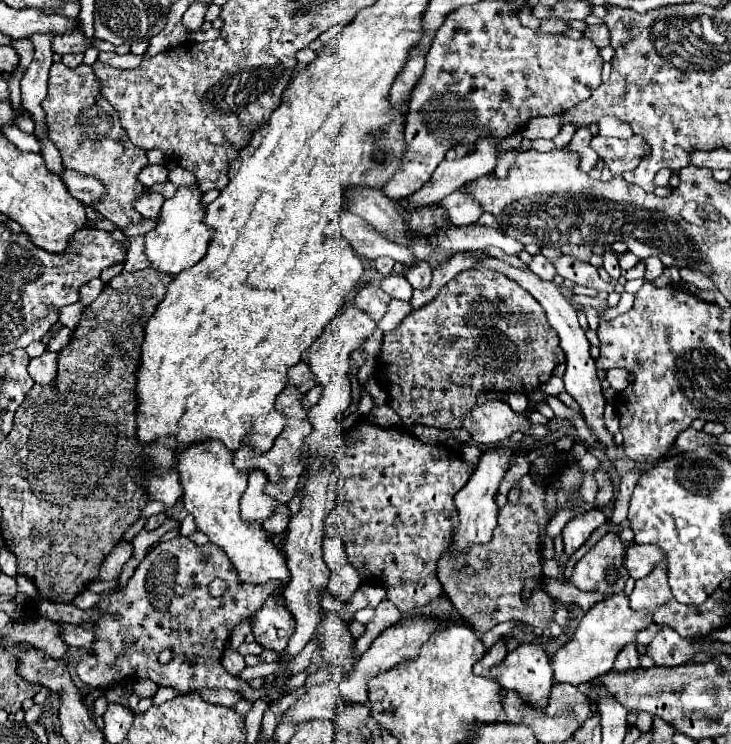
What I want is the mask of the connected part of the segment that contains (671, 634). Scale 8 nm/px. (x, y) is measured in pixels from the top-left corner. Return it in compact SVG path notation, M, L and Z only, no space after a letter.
M660 627L658 635L652 639L648 645L648 655L656 665L672 667L672 665L682 665L692 657L692 639L684 639L676 633L676 629Z

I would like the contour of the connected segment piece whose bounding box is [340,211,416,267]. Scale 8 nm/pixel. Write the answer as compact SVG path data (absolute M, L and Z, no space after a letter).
M342 211L340 215L342 225L342 237L352 245L352 249L360 257L378 259L378 257L392 257L398 263L414 265L416 257L408 245L398 245L396 241L386 239L386 235L378 233L368 221L362 221L362 217Z

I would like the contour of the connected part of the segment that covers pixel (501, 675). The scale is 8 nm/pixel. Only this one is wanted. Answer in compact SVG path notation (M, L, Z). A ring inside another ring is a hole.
M520 643L514 651L510 651L502 663L490 669L490 675L504 687L518 691L524 701L530 701L534 707L546 707L550 687L552 687L552 667L542 643Z

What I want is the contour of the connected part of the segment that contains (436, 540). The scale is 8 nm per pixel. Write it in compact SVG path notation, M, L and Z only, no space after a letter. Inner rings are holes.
M362 417L350 431L344 431L342 439L346 447L342 449L338 463L340 477L336 485L336 507L326 517L326 537L340 535L354 569L362 569L368 577L378 579L388 591L386 599L396 605L398 611L410 613L442 595L436 563L450 547L454 527L460 521L454 495L466 485L474 467L458 455L438 455L432 445L420 443L406 429L380 427L368 417Z

